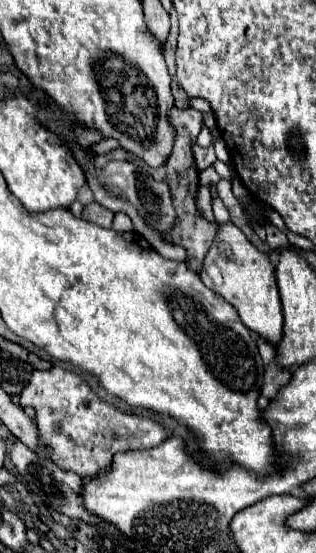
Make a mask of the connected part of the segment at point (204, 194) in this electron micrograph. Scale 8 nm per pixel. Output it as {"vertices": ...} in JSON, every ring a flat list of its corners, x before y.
{"vertices":[[201,186,201,188,199,188,199,210,201,210,201,214,203,214,209,222,215,222,213,212,211,212,211,194,209,194,209,188,207,188,207,186]]}

